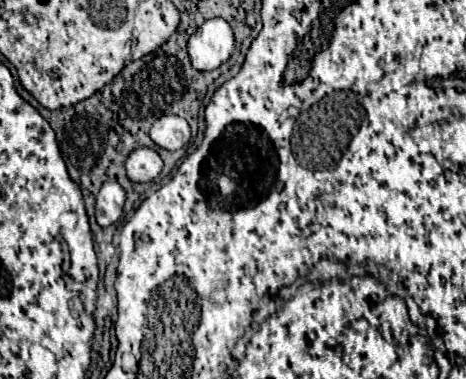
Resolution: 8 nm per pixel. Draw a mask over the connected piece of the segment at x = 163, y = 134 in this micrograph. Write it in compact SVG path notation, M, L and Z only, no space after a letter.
M162 116L152 124L150 138L166 150L178 150L190 140L190 126L180 116Z

